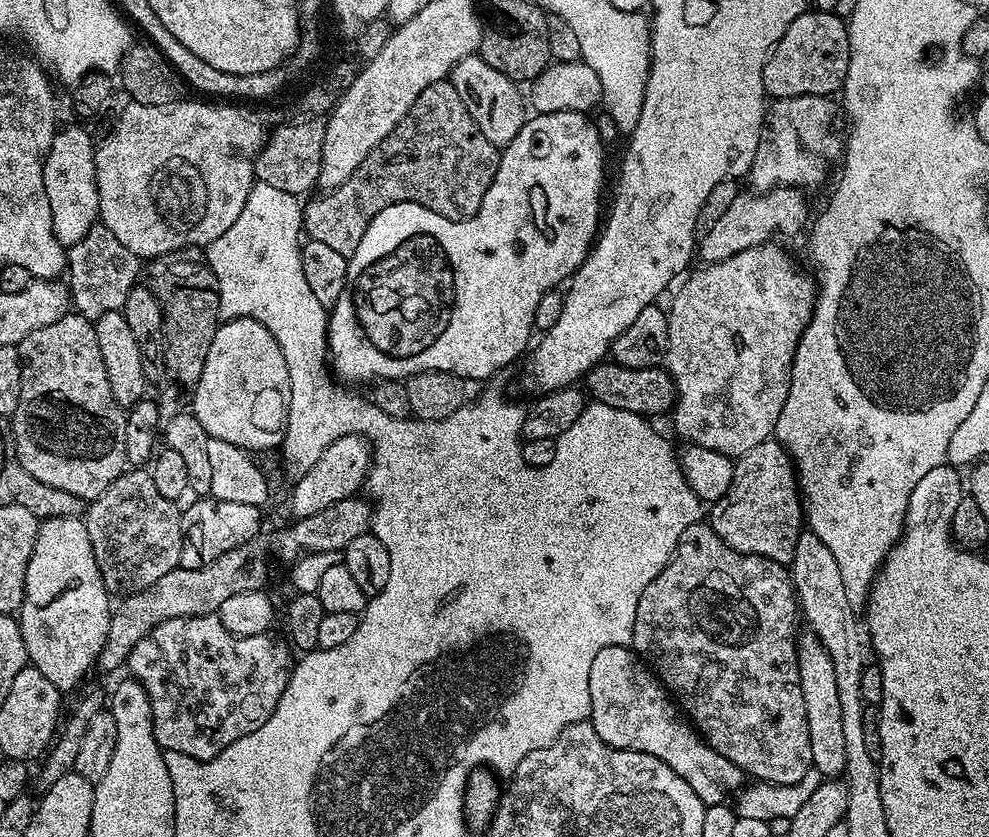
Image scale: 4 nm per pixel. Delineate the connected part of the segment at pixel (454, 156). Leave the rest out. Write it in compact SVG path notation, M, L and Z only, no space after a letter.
M447 78L427 86L394 130L370 150L346 182L302 208L307 239L323 242L350 257L358 250L366 226L386 206L414 202L451 220L469 220L482 206L500 165L501 149L492 145L471 118L465 103Z

